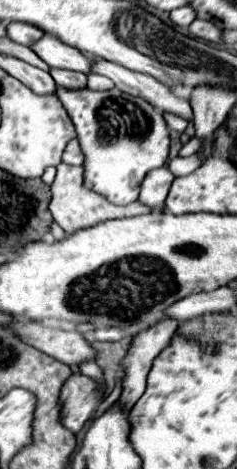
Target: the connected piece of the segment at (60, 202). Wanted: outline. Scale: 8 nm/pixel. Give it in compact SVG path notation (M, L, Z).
M60 163L57 166L57 177L51 185L51 203L49 203L49 211L53 215L53 221L57 225L63 227L63 231L71 233L75 229L85 229L85 227L91 227L91 225L97 225L97 223L103 223L103 221L109 221L109 219L119 219L119 217L133 217L133 215L143 215L143 213L149 213L149 209L145 205L141 205L139 201L131 203L131 205L125 205L125 207L117 207L117 205L111 205L105 197L99 197L97 193L91 193L89 189L83 187L83 167L71 166L65 163Z

